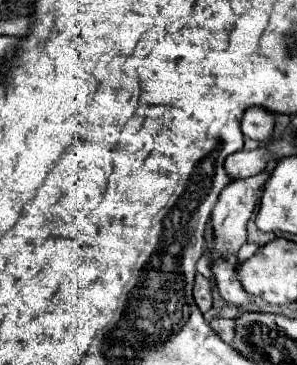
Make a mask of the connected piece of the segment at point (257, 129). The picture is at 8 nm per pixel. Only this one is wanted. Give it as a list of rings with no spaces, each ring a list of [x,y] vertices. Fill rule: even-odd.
[[[260,106],[248,108],[242,118],[242,132],[246,138],[258,140],[260,144],[268,142],[274,132],[274,114]]]

